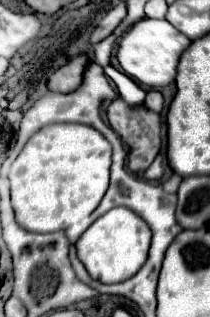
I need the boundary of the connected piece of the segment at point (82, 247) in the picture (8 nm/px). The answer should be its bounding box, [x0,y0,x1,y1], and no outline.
[76,208,152,284]

